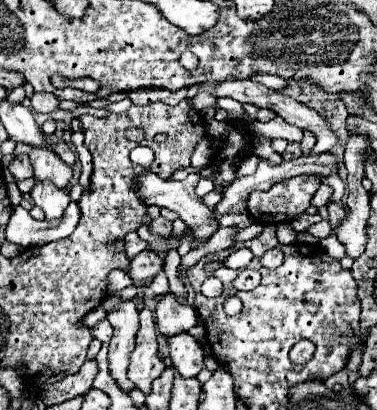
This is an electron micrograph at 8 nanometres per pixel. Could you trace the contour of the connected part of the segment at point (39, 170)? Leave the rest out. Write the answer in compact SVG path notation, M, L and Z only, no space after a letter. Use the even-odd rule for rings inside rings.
M32 148L28 152L30 162L34 166L34 178L36 180L52 180L58 188L66 188L72 178L72 168L60 160L60 156L54 150L40 150Z

